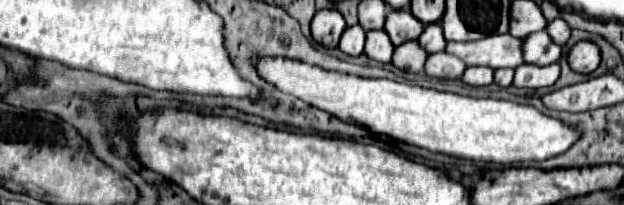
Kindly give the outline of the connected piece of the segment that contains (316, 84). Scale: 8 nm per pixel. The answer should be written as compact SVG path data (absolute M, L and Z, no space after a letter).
M262 59L256 69L280 91L328 111L346 123L460 159L500 165L546 161L566 153L580 139L580 131L574 125L548 117L536 107L512 101L474 99L418 85L396 83L390 79L364 79L326 71L292 59Z

